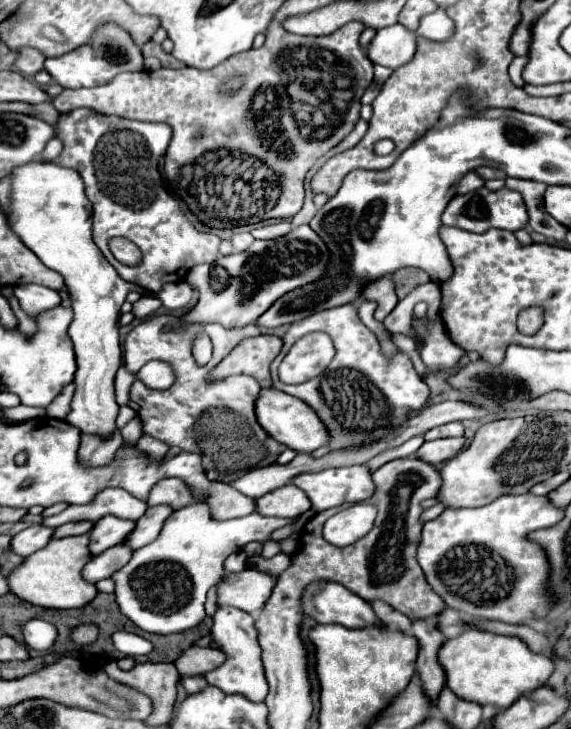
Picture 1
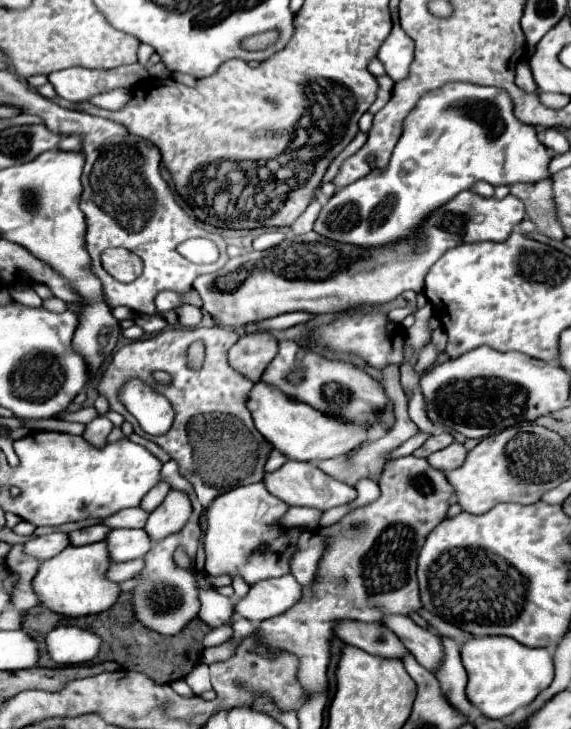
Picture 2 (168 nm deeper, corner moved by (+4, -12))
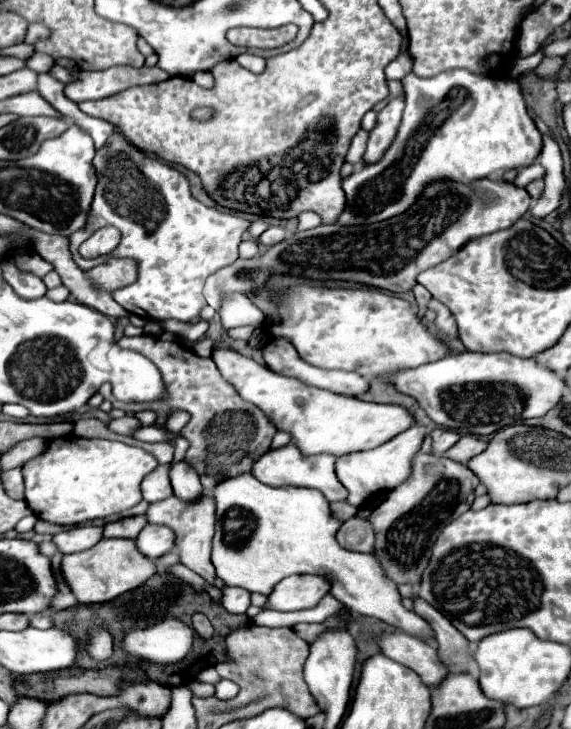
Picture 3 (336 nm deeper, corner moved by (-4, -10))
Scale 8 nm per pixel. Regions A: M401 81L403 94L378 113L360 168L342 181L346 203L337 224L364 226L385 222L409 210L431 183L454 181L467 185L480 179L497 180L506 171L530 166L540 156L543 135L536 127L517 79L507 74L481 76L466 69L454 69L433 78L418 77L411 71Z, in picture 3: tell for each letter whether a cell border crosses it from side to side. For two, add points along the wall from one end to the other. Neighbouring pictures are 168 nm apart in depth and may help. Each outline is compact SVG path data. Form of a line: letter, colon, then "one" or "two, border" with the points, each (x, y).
A: two, border (404, 92), (405, 105), (393, 141), (380, 159), (361, 166)

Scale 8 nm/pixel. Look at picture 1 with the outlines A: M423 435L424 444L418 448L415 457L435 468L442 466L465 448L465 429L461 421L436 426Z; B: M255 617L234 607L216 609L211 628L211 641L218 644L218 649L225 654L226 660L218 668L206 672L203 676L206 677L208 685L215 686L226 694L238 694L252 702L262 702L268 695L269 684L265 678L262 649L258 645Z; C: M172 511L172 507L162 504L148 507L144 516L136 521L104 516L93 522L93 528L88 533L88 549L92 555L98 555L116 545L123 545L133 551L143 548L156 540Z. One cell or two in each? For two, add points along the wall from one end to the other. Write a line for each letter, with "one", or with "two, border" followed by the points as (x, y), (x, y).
A: two, border (464, 437), (441, 437), (425, 441)
B: one
C: two, border (135, 521), (134, 527), (122, 541), (123, 544)

